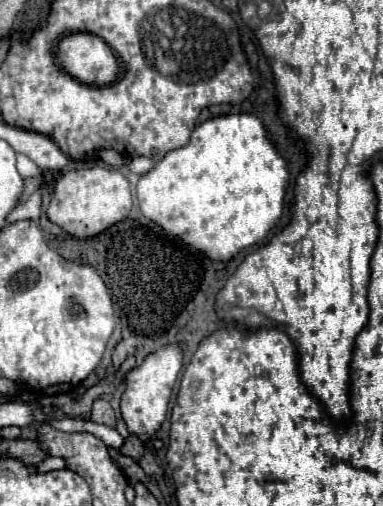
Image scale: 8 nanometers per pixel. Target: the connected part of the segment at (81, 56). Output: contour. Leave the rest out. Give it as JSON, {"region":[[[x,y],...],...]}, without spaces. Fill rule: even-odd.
{"region":[[[92,33],[62,35],[56,45],[58,65],[86,85],[108,85],[120,75],[120,63],[110,45]]]}

